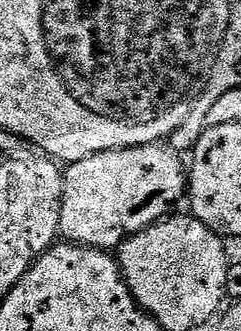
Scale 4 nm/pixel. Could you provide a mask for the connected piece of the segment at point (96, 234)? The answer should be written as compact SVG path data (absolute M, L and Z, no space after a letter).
M150 145L147 147L128 147L118 151L104 151L98 155L87 157L78 163L68 164L63 171L65 177L65 198L61 205L61 218L59 221L59 231L62 236L66 235L68 242L73 245L83 247L96 247L98 249L117 249L125 240L130 239L132 235L137 235L141 231L146 231L154 223L162 222L174 214L173 206L180 199L184 200L187 195L187 167L181 164L181 159L173 151L168 151L165 145Z

